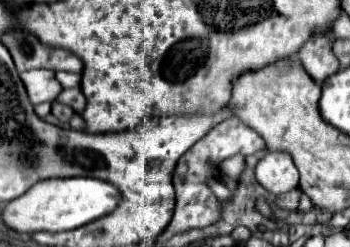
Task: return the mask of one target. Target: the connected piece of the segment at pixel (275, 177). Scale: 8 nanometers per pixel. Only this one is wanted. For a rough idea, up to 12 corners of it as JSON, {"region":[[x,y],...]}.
{"region":[[266,151],[256,181],[272,195],[298,185],[298,169],[286,151]]}

